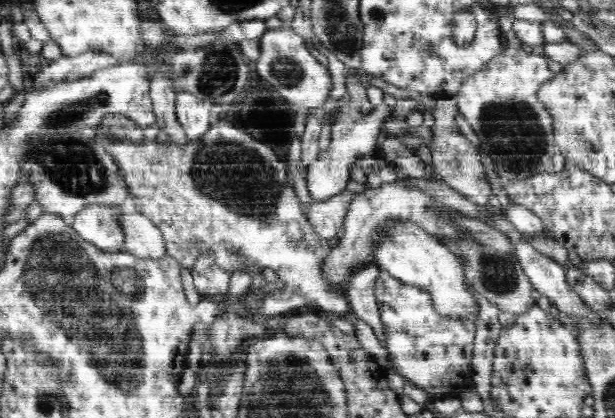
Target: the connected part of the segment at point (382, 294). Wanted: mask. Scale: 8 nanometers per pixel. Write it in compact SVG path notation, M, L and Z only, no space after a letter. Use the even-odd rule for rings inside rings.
M382 269L376 279L375 299L384 325L389 361L398 374L423 388L430 396L458 397L469 388L444 382L464 382L470 374L470 364L474 364L475 316L452 320L452 317L436 312L428 293L416 285L404 284Z

